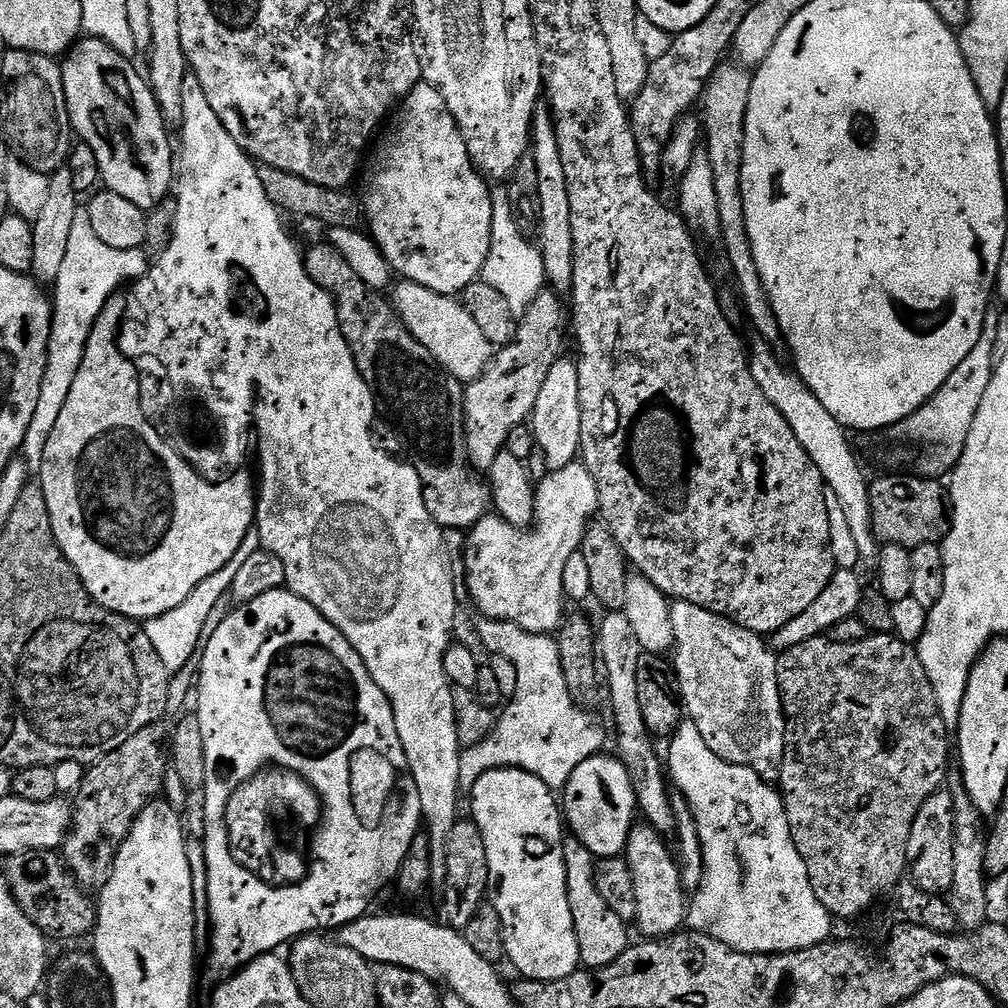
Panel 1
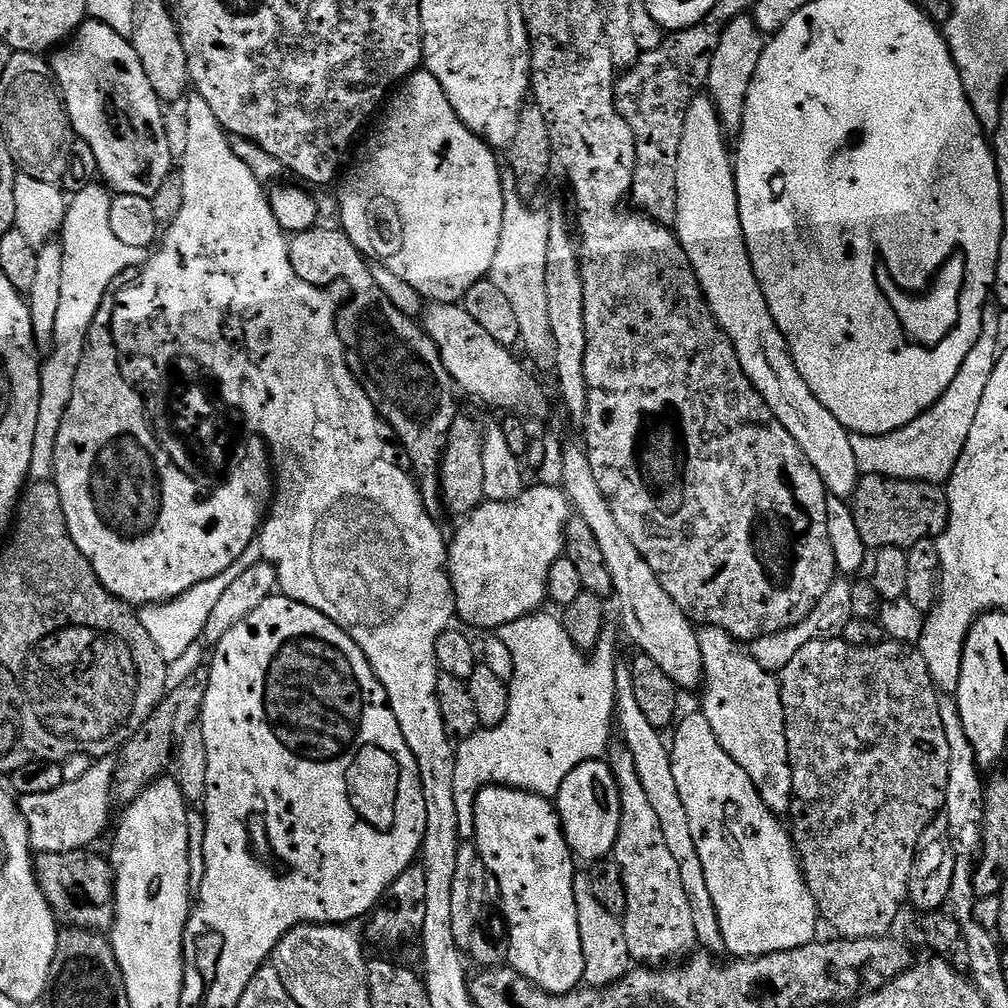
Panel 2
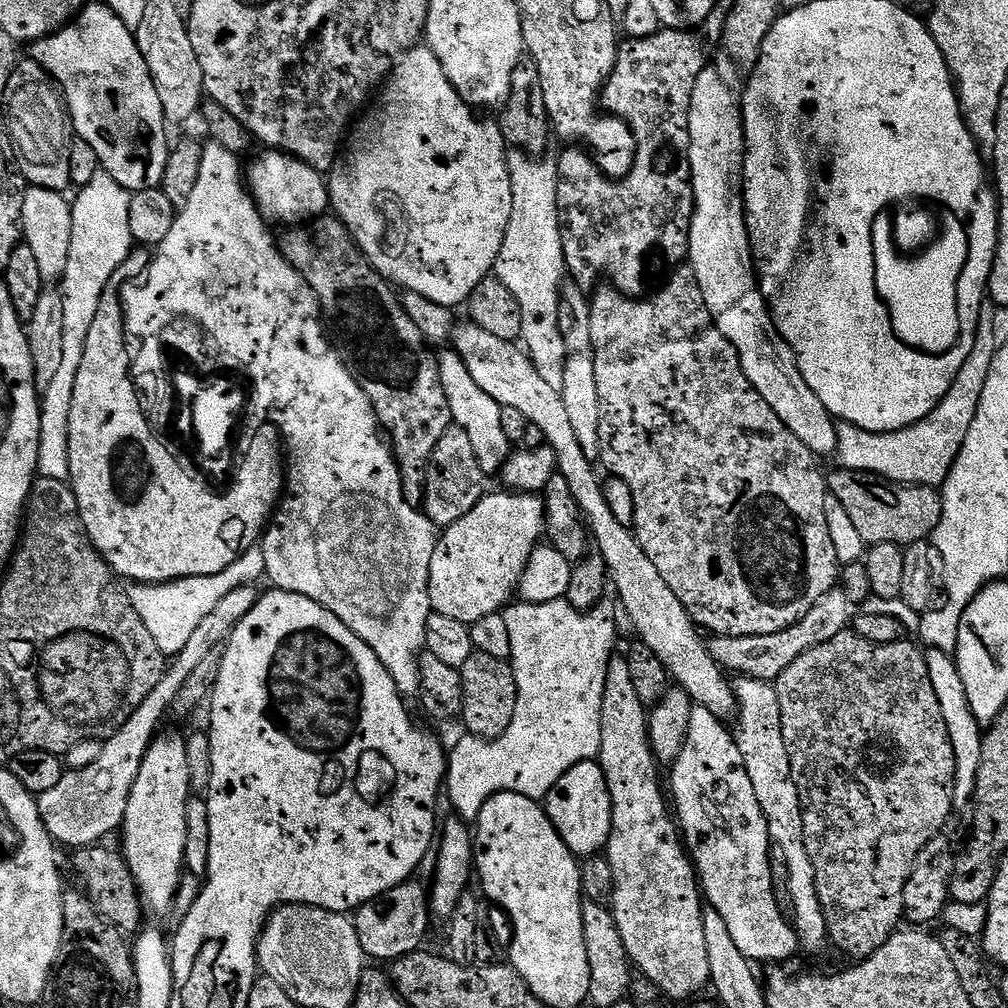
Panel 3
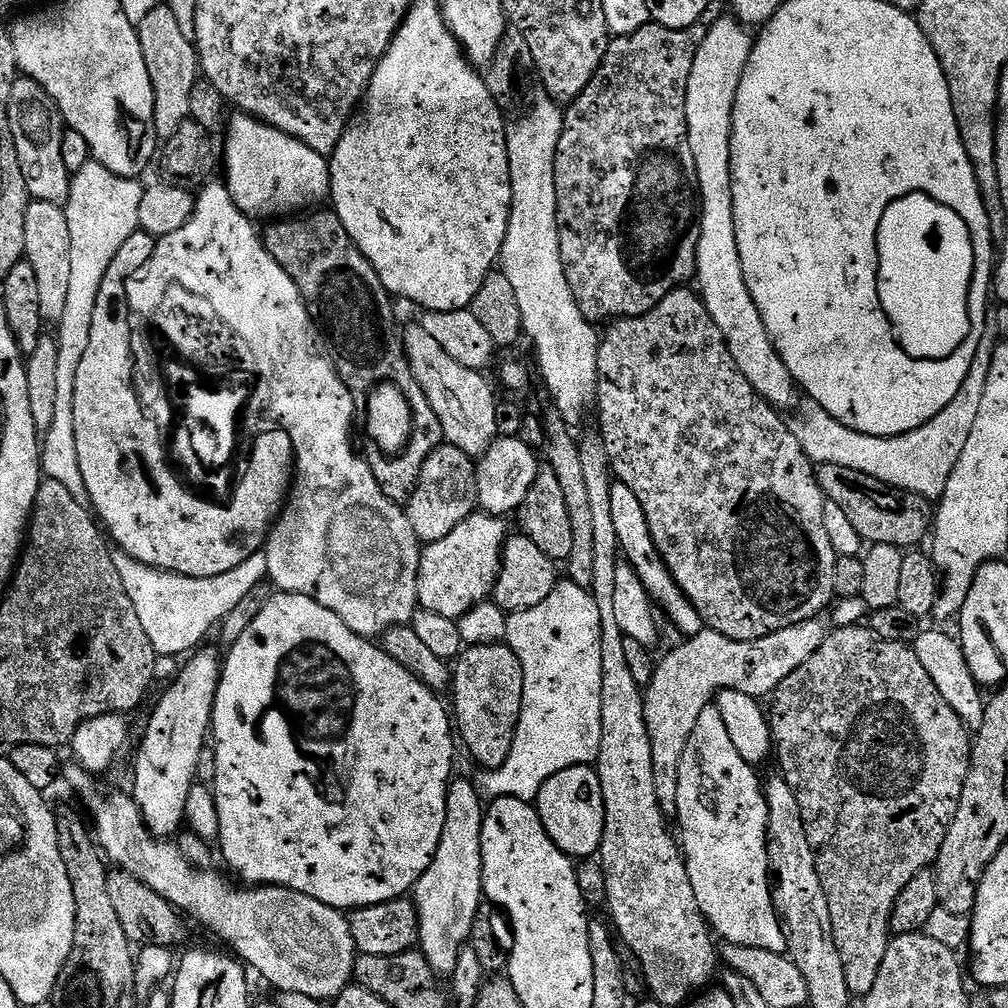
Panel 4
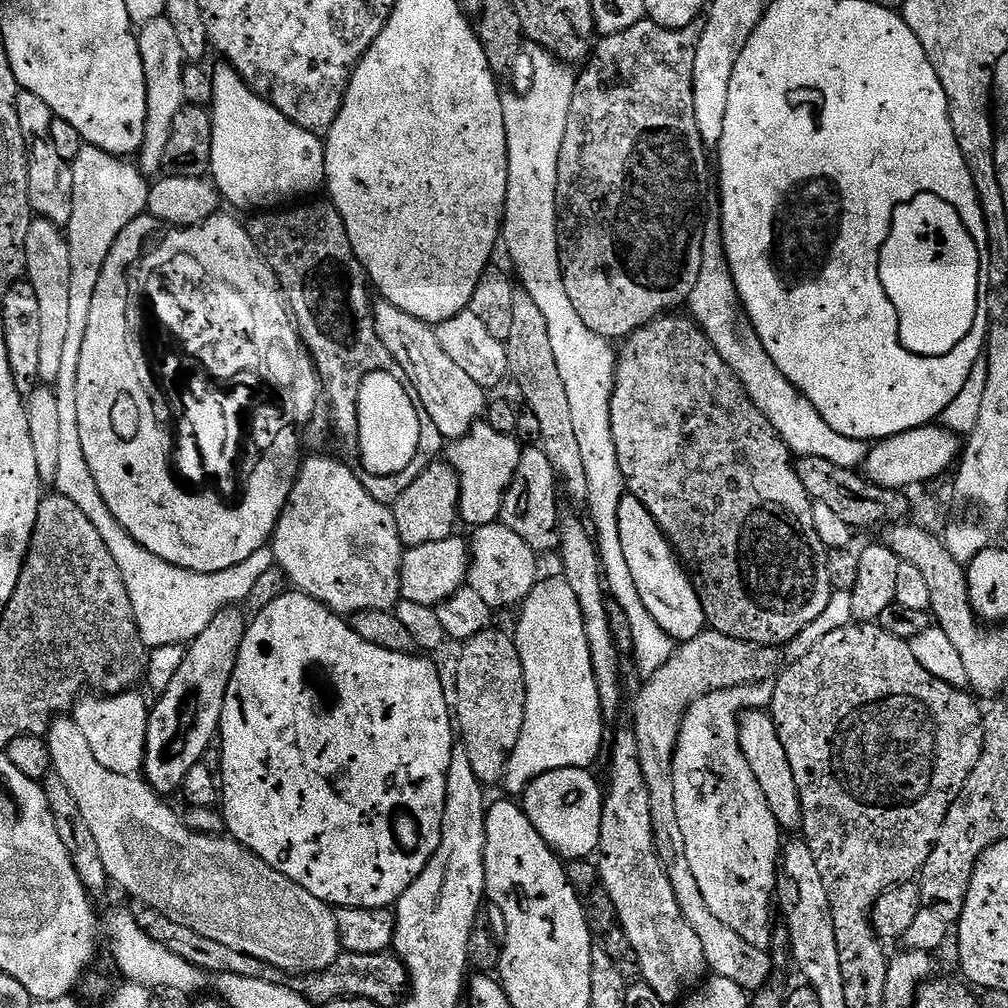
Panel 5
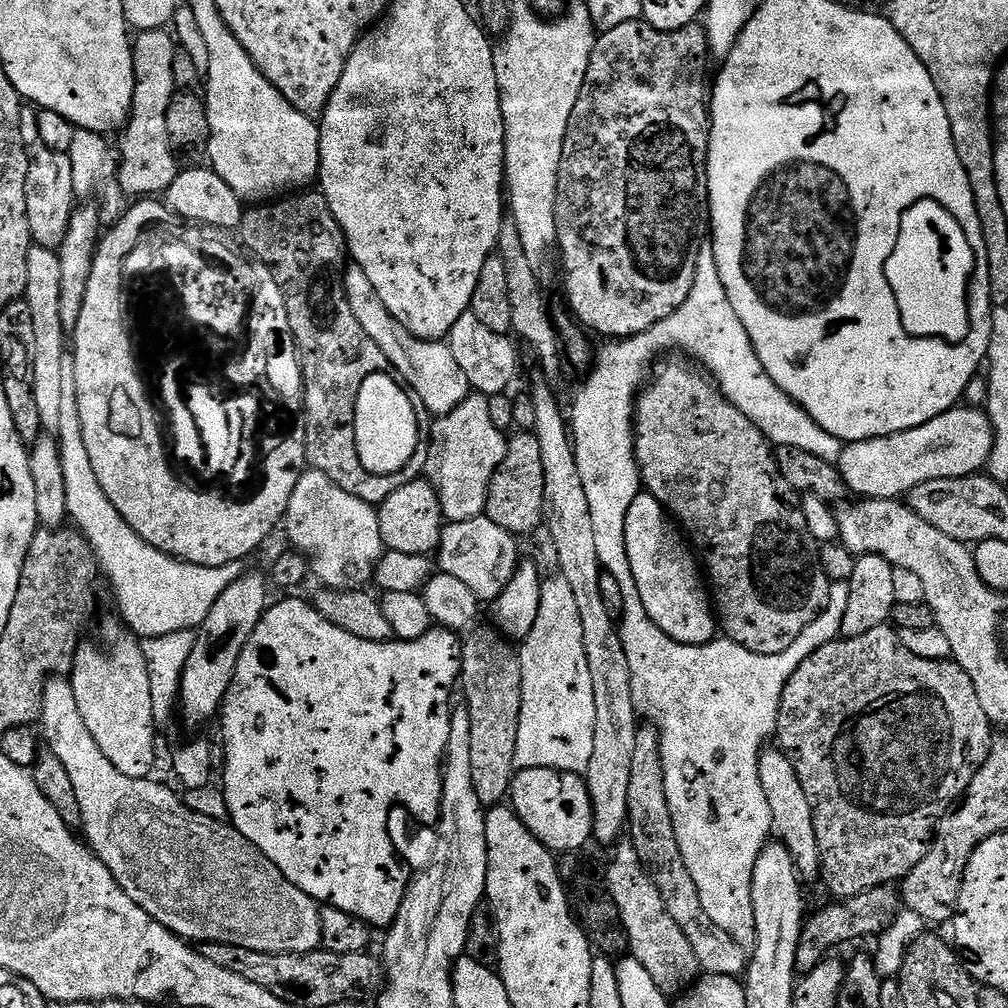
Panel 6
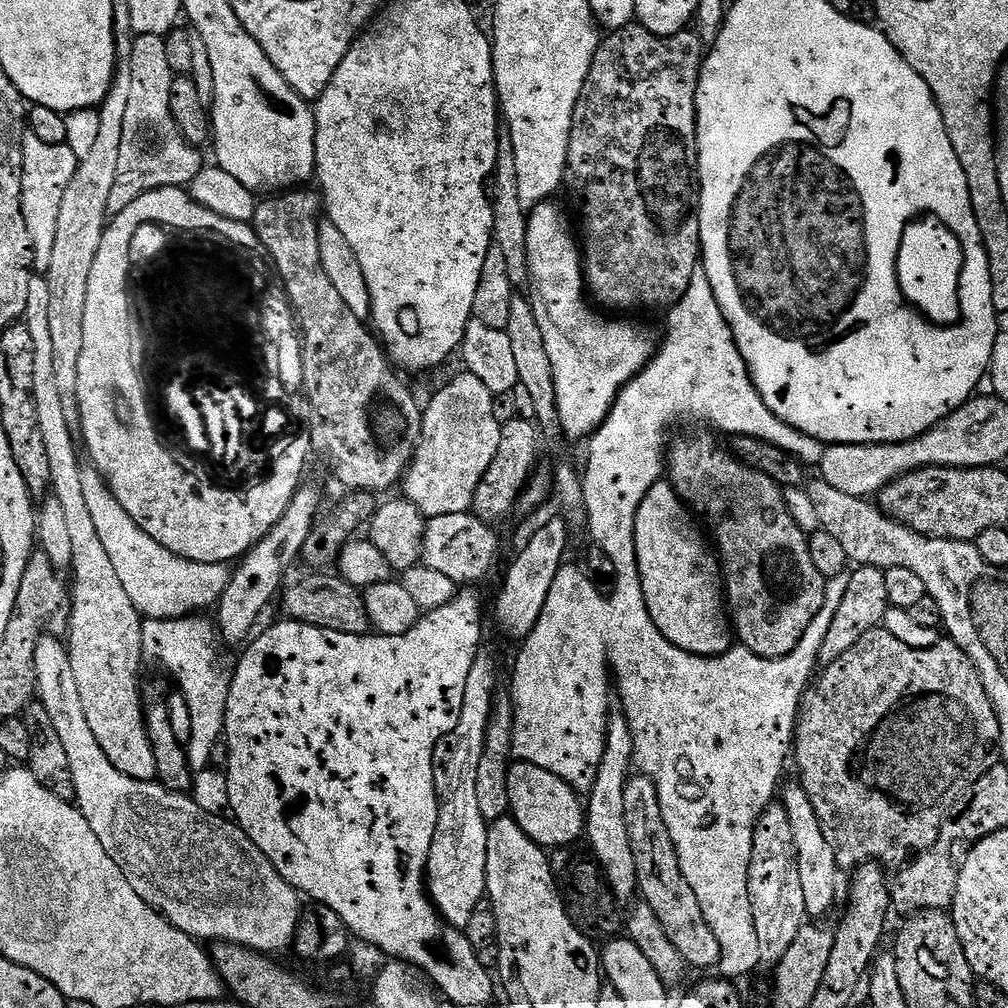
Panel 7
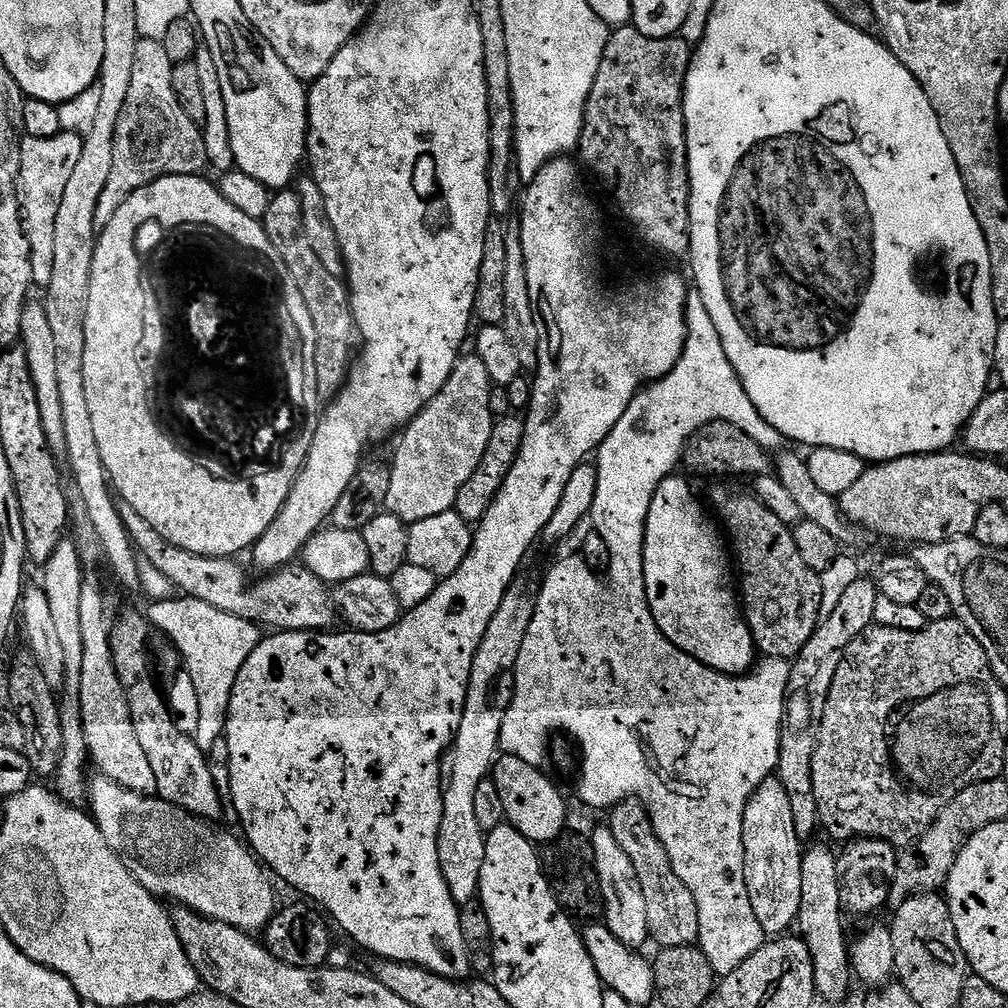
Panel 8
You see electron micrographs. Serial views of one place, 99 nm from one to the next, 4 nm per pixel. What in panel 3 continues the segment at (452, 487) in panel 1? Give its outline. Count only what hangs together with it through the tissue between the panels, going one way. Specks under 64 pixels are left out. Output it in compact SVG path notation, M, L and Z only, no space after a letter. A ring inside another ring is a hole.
M325 214L285 232L288 233L284 237L279 237L279 250L314 290L326 331L335 341L334 347L344 359L348 373L360 383L372 403L379 427L389 428L392 434L408 434L408 430L414 434L414 426L420 424L420 440L416 446L404 448L410 454L404 454L399 464L400 472L406 472L404 502L419 509L424 502L424 483L435 441L450 427L437 357L428 353L429 345L407 317L393 285L373 268L339 218Z

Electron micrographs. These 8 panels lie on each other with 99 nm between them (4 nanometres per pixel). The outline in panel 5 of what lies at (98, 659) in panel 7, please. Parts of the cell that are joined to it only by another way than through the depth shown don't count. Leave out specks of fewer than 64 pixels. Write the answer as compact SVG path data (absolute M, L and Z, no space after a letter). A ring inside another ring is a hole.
M39 218L33 219L30 234L26 234L26 276L38 297L40 311L40 364L38 374L45 385L55 385L58 373L62 370L62 353L66 346L68 327L70 326L70 246L68 237L57 224ZM133 690L121 692L119 696L88 694L92 696L85 695L74 708L76 725L86 737L94 758L98 758L98 762L102 762L102 766L114 774L136 776L144 767L150 704L138 693Z

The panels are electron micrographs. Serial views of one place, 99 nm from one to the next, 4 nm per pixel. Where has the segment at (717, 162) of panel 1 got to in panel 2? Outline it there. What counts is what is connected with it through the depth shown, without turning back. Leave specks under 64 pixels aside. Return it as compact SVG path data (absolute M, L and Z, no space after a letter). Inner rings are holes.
M748 14L731 20L720 35L718 50L710 62L706 92L712 97L718 118L729 137L739 137L742 130L746 94L750 94L750 82L754 82L754 70L758 70L758 58L764 53L765 43L765 33L761 32L755 19Z

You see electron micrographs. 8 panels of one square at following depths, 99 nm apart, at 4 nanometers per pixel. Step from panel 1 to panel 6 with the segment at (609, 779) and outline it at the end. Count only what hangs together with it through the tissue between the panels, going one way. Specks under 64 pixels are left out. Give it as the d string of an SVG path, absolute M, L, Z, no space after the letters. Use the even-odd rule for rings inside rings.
M521 768L512 777L510 807L526 826L526 830L530 830L530 834L534 834L534 838L538 838L538 842L553 854L579 852L587 849L588 840L593 839L592 803L583 775L575 772L556 772L553 768Z

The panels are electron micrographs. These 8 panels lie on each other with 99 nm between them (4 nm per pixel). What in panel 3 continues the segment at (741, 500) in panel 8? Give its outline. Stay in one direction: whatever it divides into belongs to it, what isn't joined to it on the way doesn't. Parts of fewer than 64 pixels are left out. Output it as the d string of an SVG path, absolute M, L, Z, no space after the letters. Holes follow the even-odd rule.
M677 267L663 284L661 292L653 291L647 298L624 296L611 286L597 287L591 293L590 338L594 346L594 379L598 382L600 403L599 463L605 464L615 479L630 488L634 500L631 527L636 541L642 546L646 558L654 562L658 574L662 574L662 582L674 590L674 598L678 598L678 602L682 602L684 609L692 615L693 624L705 633L712 632L713 637L778 634L800 623L806 614L810 614L810 610L814 610L814 602L833 591L838 584L842 565L838 554L834 554L834 542L830 542L830 530L826 527L826 498L830 494L828 481L816 465L817 457L802 442L798 442L790 430L786 430L782 418L766 406L758 390L754 390L746 378L734 346L730 346L712 321L691 267Z

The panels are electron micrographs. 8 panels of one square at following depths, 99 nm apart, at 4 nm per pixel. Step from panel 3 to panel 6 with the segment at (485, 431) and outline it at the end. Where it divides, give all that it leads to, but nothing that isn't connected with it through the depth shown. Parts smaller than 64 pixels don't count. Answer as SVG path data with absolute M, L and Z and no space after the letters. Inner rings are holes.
M354 262L349 263L342 273L346 298L350 302L350 310L354 318L362 325L362 330L370 334L370 338L378 345L378 350L390 358L390 362L402 374L402 378L412 387L414 394L422 398L426 410L433 417L450 414L470 394L466 374L458 366L457 359L451 353L447 343L438 340L419 340L386 306L382 306L382 298L378 298L378 290L374 290L370 278L366 278L366 270Z

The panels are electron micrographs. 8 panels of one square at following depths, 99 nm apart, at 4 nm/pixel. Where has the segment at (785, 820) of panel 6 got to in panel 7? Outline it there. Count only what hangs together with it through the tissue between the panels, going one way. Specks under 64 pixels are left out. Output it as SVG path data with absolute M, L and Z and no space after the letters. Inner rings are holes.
M792 782L792 785L786 788L782 792L782 803L794 833L798 879L802 882L802 899L806 901L806 913L812 918L824 918L836 904L836 879L842 876L842 869L836 865L834 849L830 842L826 842L826 834L822 834L818 814L814 814L814 805L811 804L806 790L799 782Z

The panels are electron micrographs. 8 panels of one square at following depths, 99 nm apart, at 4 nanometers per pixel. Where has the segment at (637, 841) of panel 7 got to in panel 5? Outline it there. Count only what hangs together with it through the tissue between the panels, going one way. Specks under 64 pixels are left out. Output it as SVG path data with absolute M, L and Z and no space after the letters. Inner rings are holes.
M705 630L698 634L698 638L683 641L673 651L672 657L643 681L644 685L632 704L630 721L631 730L638 742L638 762L642 766L642 778L646 780L646 794L650 796L650 818L656 854L674 890L678 910L690 924L690 930L694 930L694 934L698 934L698 939L702 942L702 954L706 954L708 972L714 976L730 978L730 982L738 982L738 986L742 986L749 994L767 985L764 983L772 976L772 960L765 949L750 946L750 942L738 938L738 934L734 934L730 926L718 922L718 918L710 914L710 906L706 906L706 898L702 898L702 890L698 890L698 882L690 871L690 862L686 862L682 830L678 830L678 814L674 810L672 763L680 724L684 721L689 704L712 692L764 682L760 680L766 679L768 675L771 677L781 667L780 656L776 652L779 651L772 646L747 644L721 632Z

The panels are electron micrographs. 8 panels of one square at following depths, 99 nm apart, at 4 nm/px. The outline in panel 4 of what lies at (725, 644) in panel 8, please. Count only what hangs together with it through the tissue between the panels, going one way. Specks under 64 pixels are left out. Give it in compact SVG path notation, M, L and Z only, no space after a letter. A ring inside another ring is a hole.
M613 483L610 490L610 510L614 517L614 534L618 534L623 559L638 574L642 586L648 591L655 607L659 611L661 608L668 615L669 622L681 632L681 637L687 638L703 632L706 627L703 618L698 614L698 610L694 610L692 603L674 582L674 578L667 566L664 565L664 560L661 559L650 538L650 530L646 526L646 514L642 510L642 502L638 502L638 498L634 498L634 490L630 490L630 486L622 483Z

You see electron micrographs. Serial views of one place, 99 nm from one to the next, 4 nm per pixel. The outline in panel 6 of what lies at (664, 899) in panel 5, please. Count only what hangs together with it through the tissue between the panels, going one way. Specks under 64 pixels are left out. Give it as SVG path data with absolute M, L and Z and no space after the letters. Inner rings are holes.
M631 842L617 843L614 851L616 853L606 867L606 879L614 906L618 906L620 925L628 936L630 955L646 966L650 978L654 978L658 990L664 996L679 997L696 983L702 972L698 958L694 958L694 949L690 942L686 942L686 934L678 930L678 922L670 918L658 886L654 886L648 877L644 863L638 858Z

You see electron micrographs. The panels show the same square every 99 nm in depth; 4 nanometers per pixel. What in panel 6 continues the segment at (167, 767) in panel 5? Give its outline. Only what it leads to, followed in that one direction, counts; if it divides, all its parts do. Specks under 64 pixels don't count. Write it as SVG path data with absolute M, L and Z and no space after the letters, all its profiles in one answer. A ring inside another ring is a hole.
M245 571L238 582L222 590L218 602L214 602L210 614L206 614L200 624L195 633L194 650L180 679L178 716L184 719L186 727L200 728L215 712L217 715L221 711L224 695L230 690L230 682L238 666L238 658L246 642L250 642L250 634L254 634L258 622L270 607L268 590L270 591L269 577L263 571Z

